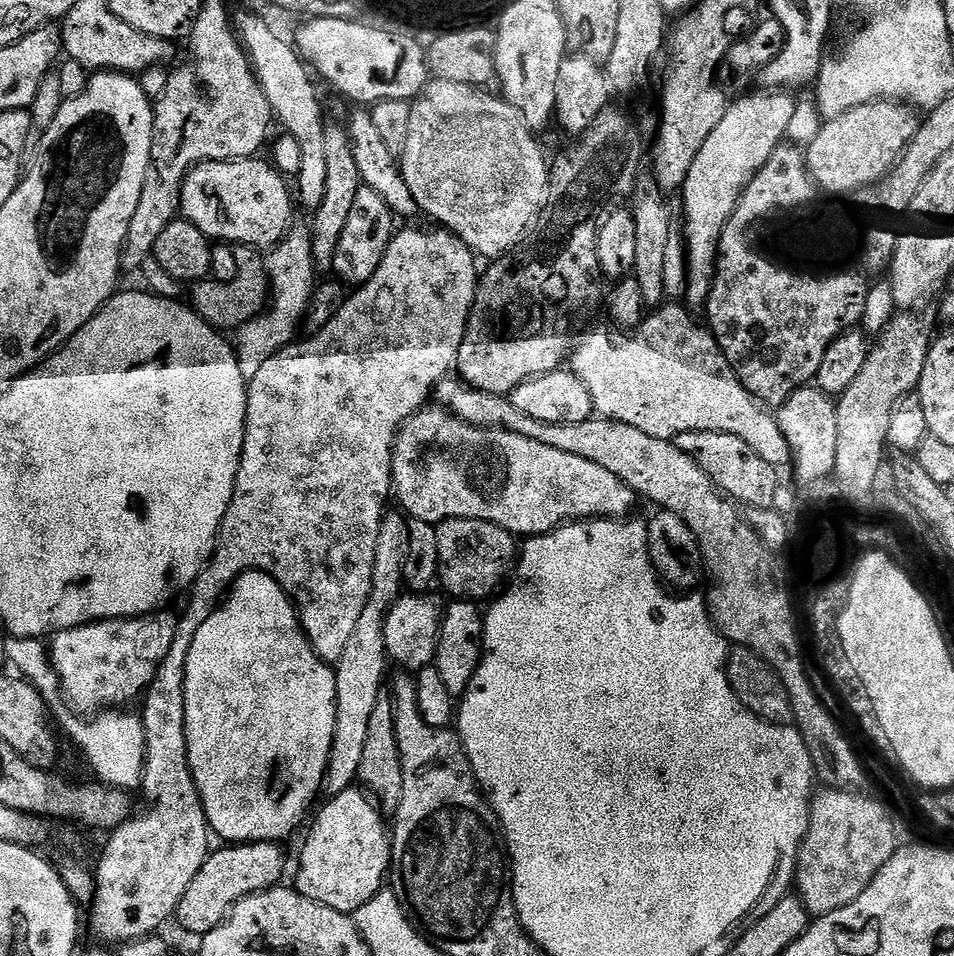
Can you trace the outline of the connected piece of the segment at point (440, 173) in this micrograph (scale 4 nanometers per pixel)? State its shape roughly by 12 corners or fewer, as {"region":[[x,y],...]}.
{"region":[[433,79],[398,167],[477,257],[521,243],[544,152],[499,95]]}

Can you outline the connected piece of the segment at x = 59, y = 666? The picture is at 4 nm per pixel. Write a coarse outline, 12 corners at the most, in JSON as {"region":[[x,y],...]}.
{"region":[[165,610],[51,637],[63,699],[139,701],[174,642]]}

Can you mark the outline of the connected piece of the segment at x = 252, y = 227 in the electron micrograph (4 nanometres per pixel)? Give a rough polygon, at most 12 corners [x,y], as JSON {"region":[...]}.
{"region":[[267,159],[208,160],[179,215],[213,242],[275,248],[289,181]]}

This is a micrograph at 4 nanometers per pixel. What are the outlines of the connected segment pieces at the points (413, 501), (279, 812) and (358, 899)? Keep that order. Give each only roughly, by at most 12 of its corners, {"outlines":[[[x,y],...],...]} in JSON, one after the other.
{"outlines":[[[439,406],[392,443],[411,519],[517,538],[627,517],[586,458]],[[249,570],[186,658],[208,827],[284,842],[321,795],[336,673]],[[359,787],[327,802],[294,887],[354,914],[392,862],[381,809]]]}

